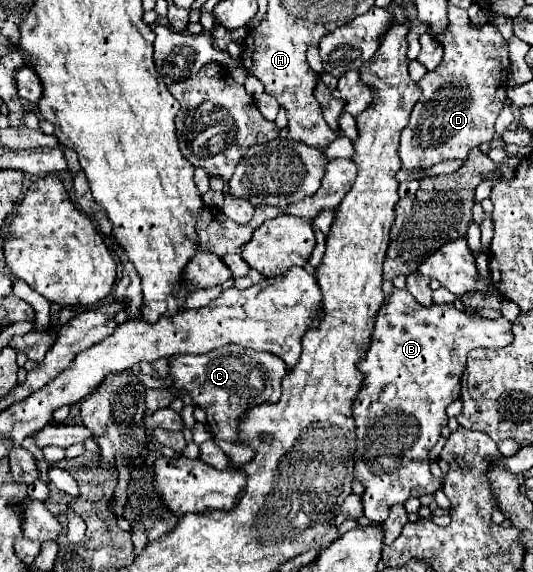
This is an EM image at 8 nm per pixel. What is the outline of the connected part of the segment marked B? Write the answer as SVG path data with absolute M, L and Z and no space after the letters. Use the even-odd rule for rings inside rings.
M394 289L392 297L382 303L374 319L370 347L364 359L356 363L356 367L364 373L364 381L352 405L358 437L358 447L354 455L354 475L366 487L366 491L362 493L362 503L366 507L364 515L368 519L384 521L392 505L406 503L410 497L420 499L422 495L432 495L436 489L440 489L440 479L436 479L430 473L428 455L440 437L440 429L448 421L446 407L460 395L460 381L466 357L476 347L502 349L508 343L512 343L510 327L512 323L504 317L492 321L478 315L466 315L454 305L434 305L426 309L420 303L416 303L416 299L412 299L412 295L406 289Z

